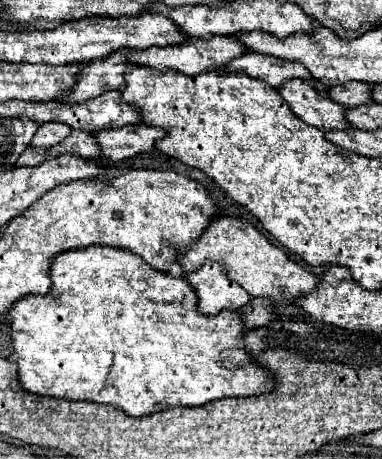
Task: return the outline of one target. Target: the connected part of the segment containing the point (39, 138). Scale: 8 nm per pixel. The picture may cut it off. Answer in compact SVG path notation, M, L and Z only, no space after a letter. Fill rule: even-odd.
M44 123L38 127L34 139L32 139L32 147L52 147L60 141L64 141L70 135L70 127L64 123Z

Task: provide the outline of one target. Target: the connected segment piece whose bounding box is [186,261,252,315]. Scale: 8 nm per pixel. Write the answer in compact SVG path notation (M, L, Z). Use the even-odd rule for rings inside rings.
M206 261L198 271L188 273L186 281L196 293L198 313L202 315L236 311L252 299L240 285L226 277L224 269L220 269L216 261Z

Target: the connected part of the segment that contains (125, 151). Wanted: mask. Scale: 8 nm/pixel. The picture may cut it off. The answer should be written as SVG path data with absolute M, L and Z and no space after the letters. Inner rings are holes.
M136 123L128 127L118 127L118 129L102 129L92 135L102 151L100 157L106 159L108 163L118 163L122 159L134 157L136 153L152 151L154 141L164 137L164 129Z

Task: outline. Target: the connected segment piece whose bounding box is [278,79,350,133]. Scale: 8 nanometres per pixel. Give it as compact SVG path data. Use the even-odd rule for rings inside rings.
M292 79L284 83L280 95L288 101L290 109L308 125L318 127L320 131L346 131L350 127L346 119L346 109L332 101L328 95L322 95L306 81Z

